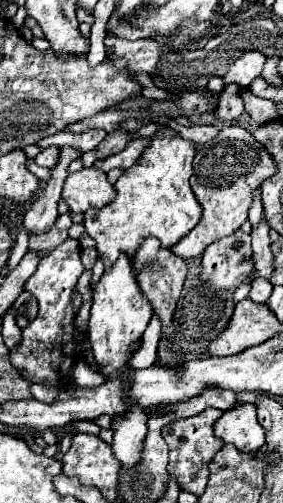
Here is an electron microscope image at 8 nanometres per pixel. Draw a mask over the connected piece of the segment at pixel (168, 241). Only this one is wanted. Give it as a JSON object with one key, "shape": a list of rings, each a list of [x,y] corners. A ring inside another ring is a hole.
{"shape":[[[170,128],[158,130],[136,164],[124,170],[114,184],[118,190],[116,200],[100,210],[88,210],[84,214],[86,232],[96,240],[104,272],[114,266],[120,252],[124,252],[130,264],[134,264],[138,246],[150,236],[158,238],[160,244],[170,250],[200,222],[202,210],[188,182],[192,176],[192,158],[194,144],[190,140],[184,140]]]}

